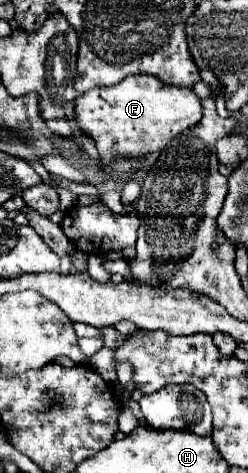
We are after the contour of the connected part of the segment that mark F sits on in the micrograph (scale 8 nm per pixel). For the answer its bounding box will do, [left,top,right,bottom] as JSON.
[75,75,203,161]

